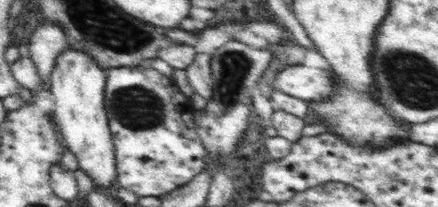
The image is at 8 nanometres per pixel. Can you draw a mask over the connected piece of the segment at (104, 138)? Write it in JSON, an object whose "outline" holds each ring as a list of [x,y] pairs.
{"outline":[[[68,47],[58,56],[51,76],[51,92],[55,95],[53,115],[64,145],[75,154],[78,168],[91,177],[95,188],[109,190],[116,184],[113,136],[104,107],[106,70],[86,52]]]}

